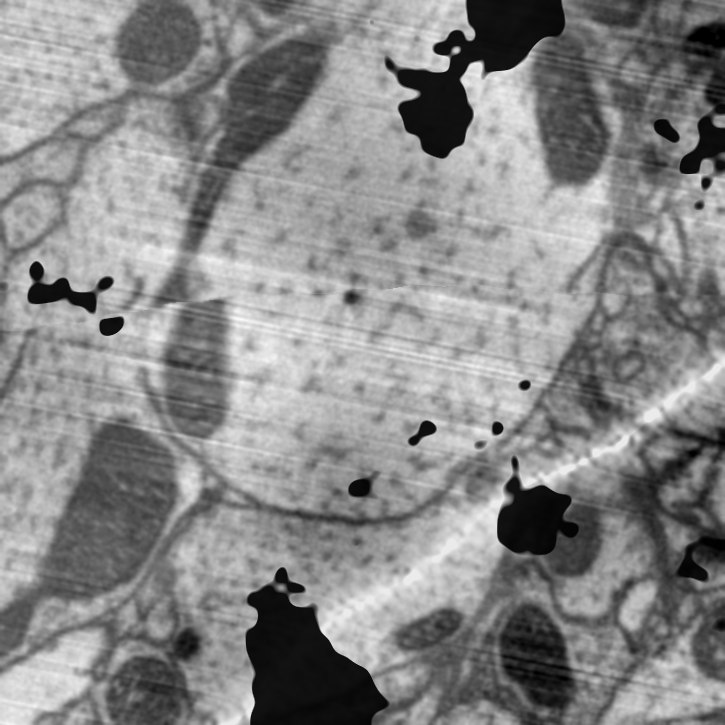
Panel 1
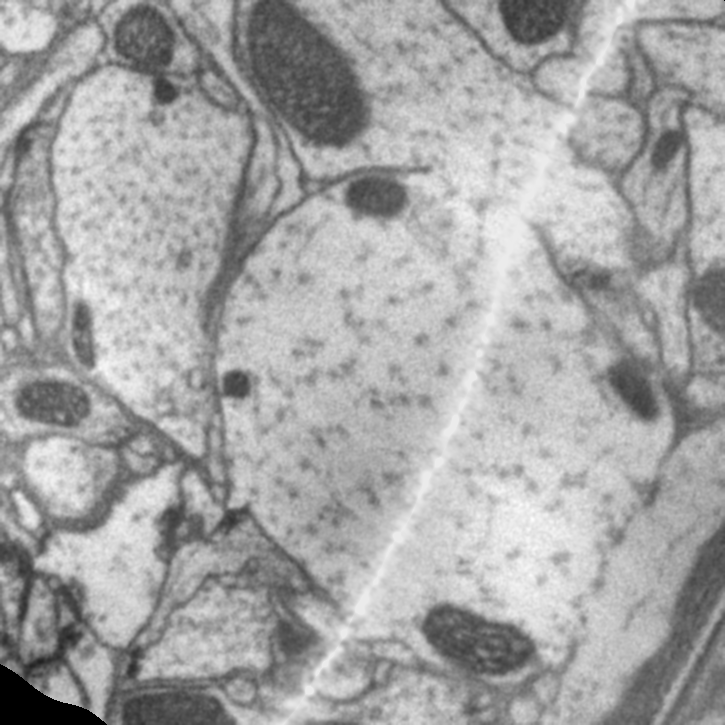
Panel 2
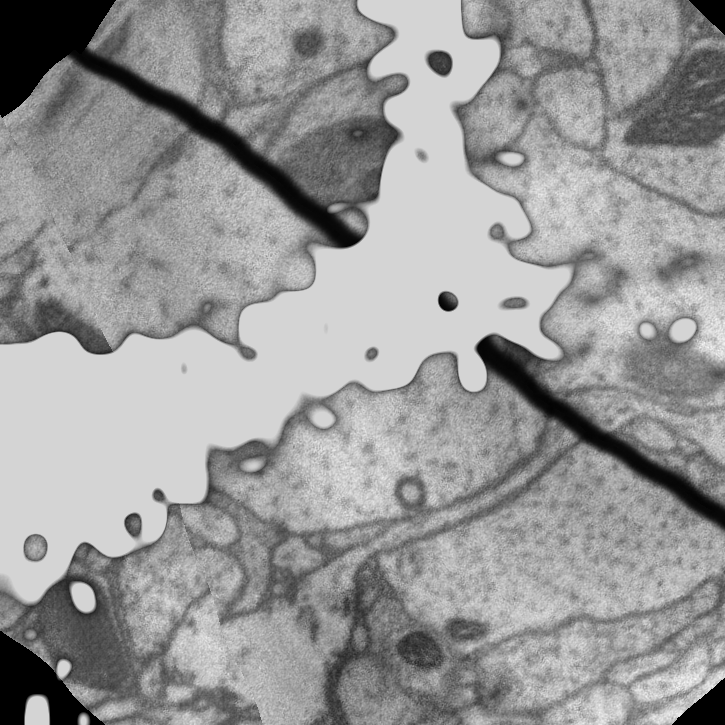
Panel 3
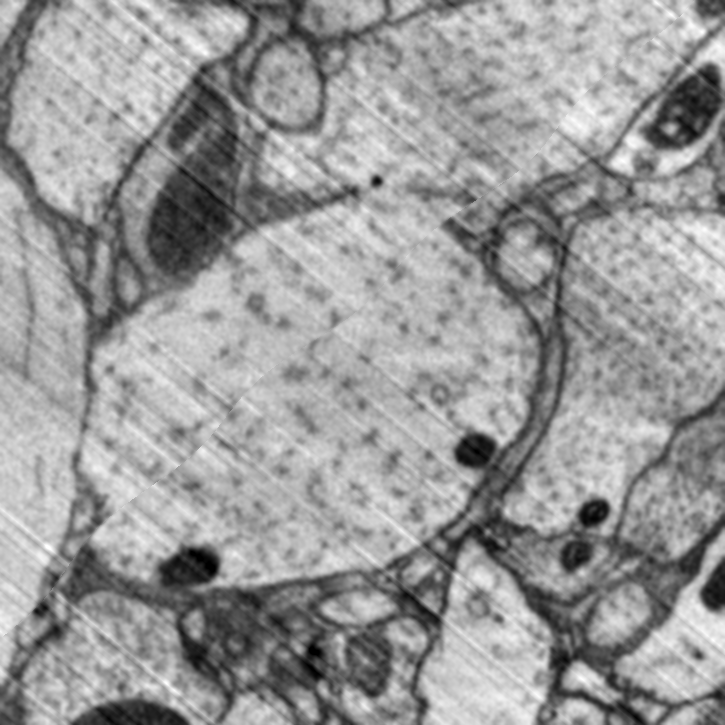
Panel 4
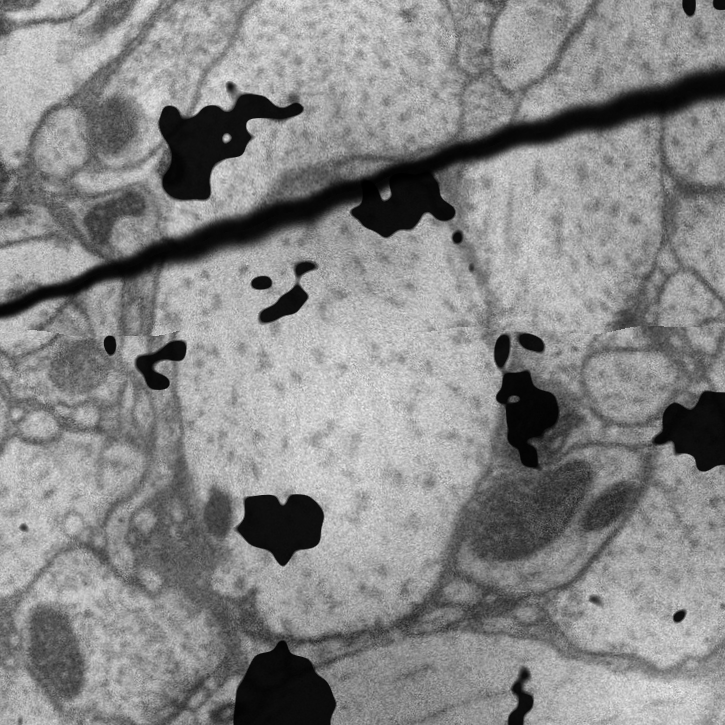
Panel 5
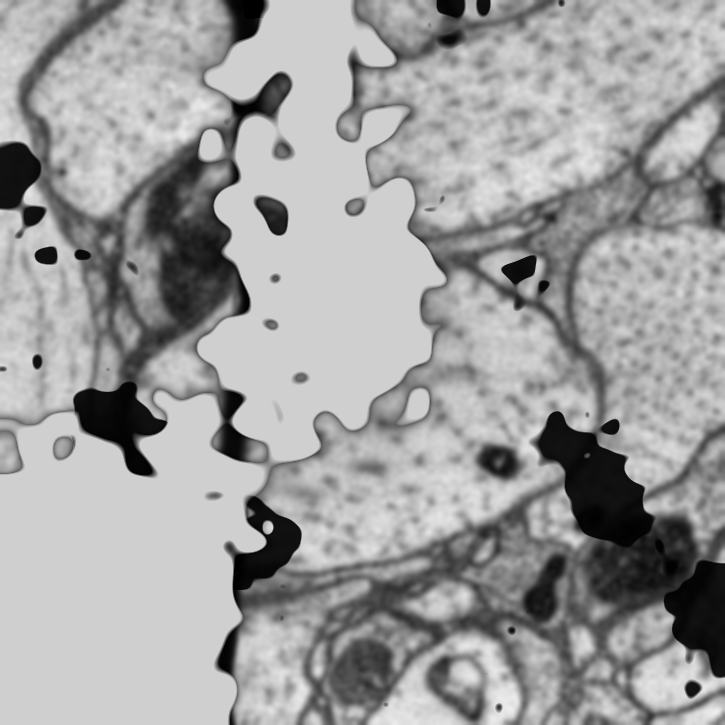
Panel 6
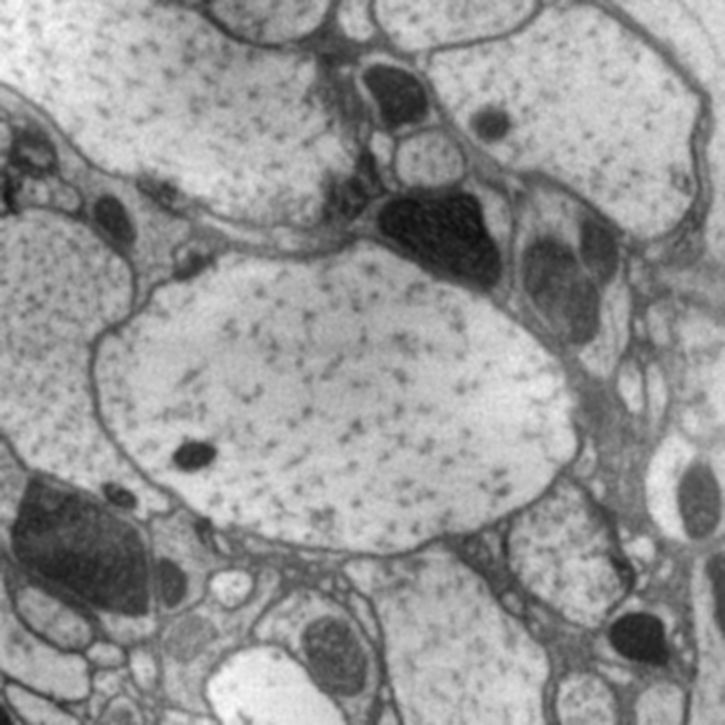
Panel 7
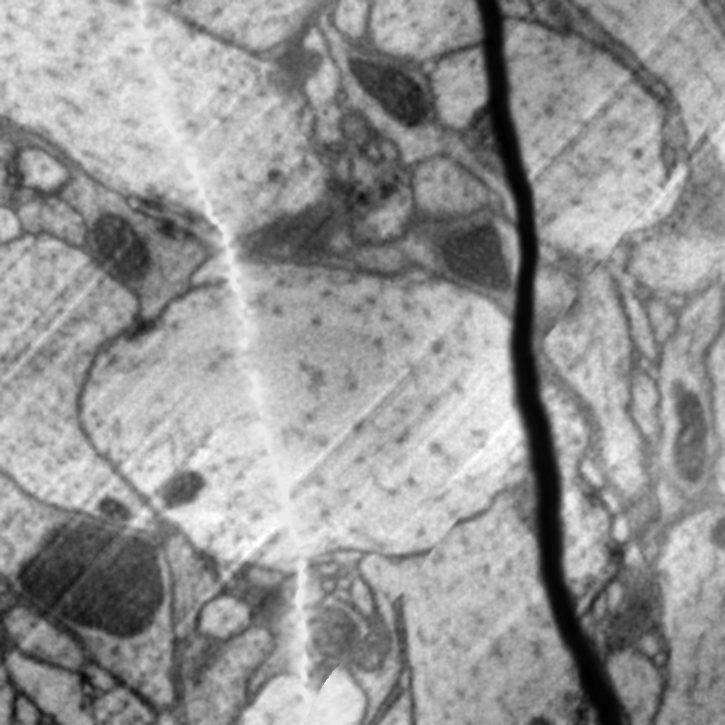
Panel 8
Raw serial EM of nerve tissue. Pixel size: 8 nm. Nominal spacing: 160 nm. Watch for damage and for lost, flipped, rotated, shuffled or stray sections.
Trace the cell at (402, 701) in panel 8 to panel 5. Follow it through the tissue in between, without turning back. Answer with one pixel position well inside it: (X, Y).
(40, 426)

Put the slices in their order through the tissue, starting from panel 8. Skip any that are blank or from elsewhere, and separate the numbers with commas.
8, 7, 6, 5, 4, 3, 2, 1

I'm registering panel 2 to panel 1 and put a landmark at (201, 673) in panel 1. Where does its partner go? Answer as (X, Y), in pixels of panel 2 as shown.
(142, 96)

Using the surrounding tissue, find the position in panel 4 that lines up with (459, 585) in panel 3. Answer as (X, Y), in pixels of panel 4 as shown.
(562, 471)

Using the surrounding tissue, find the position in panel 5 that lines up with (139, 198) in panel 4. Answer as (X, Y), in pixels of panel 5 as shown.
(567, 558)

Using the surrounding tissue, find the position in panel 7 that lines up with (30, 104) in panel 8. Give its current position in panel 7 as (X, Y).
(32, 83)

